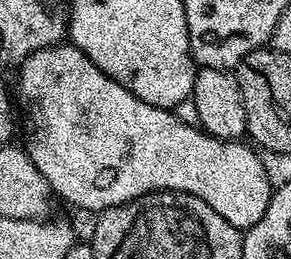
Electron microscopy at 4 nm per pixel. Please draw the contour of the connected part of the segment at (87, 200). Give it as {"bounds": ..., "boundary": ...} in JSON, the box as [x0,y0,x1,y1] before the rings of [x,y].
{"bounds":[16,44,274,232],"boundary":[[[71,44],[43,46],[23,59],[19,66],[16,90],[28,117],[26,149],[30,160],[34,160],[34,168],[42,172],[57,199],[65,198],[80,210],[99,212],[159,190],[177,190],[206,200],[222,220],[230,220],[230,224],[242,232],[262,220],[274,187],[267,178],[261,155],[251,145],[243,146],[245,143],[240,140],[215,138],[213,134],[204,133],[199,125],[186,124],[172,110],[138,100],[134,92],[106,76],[86,52]]]}

